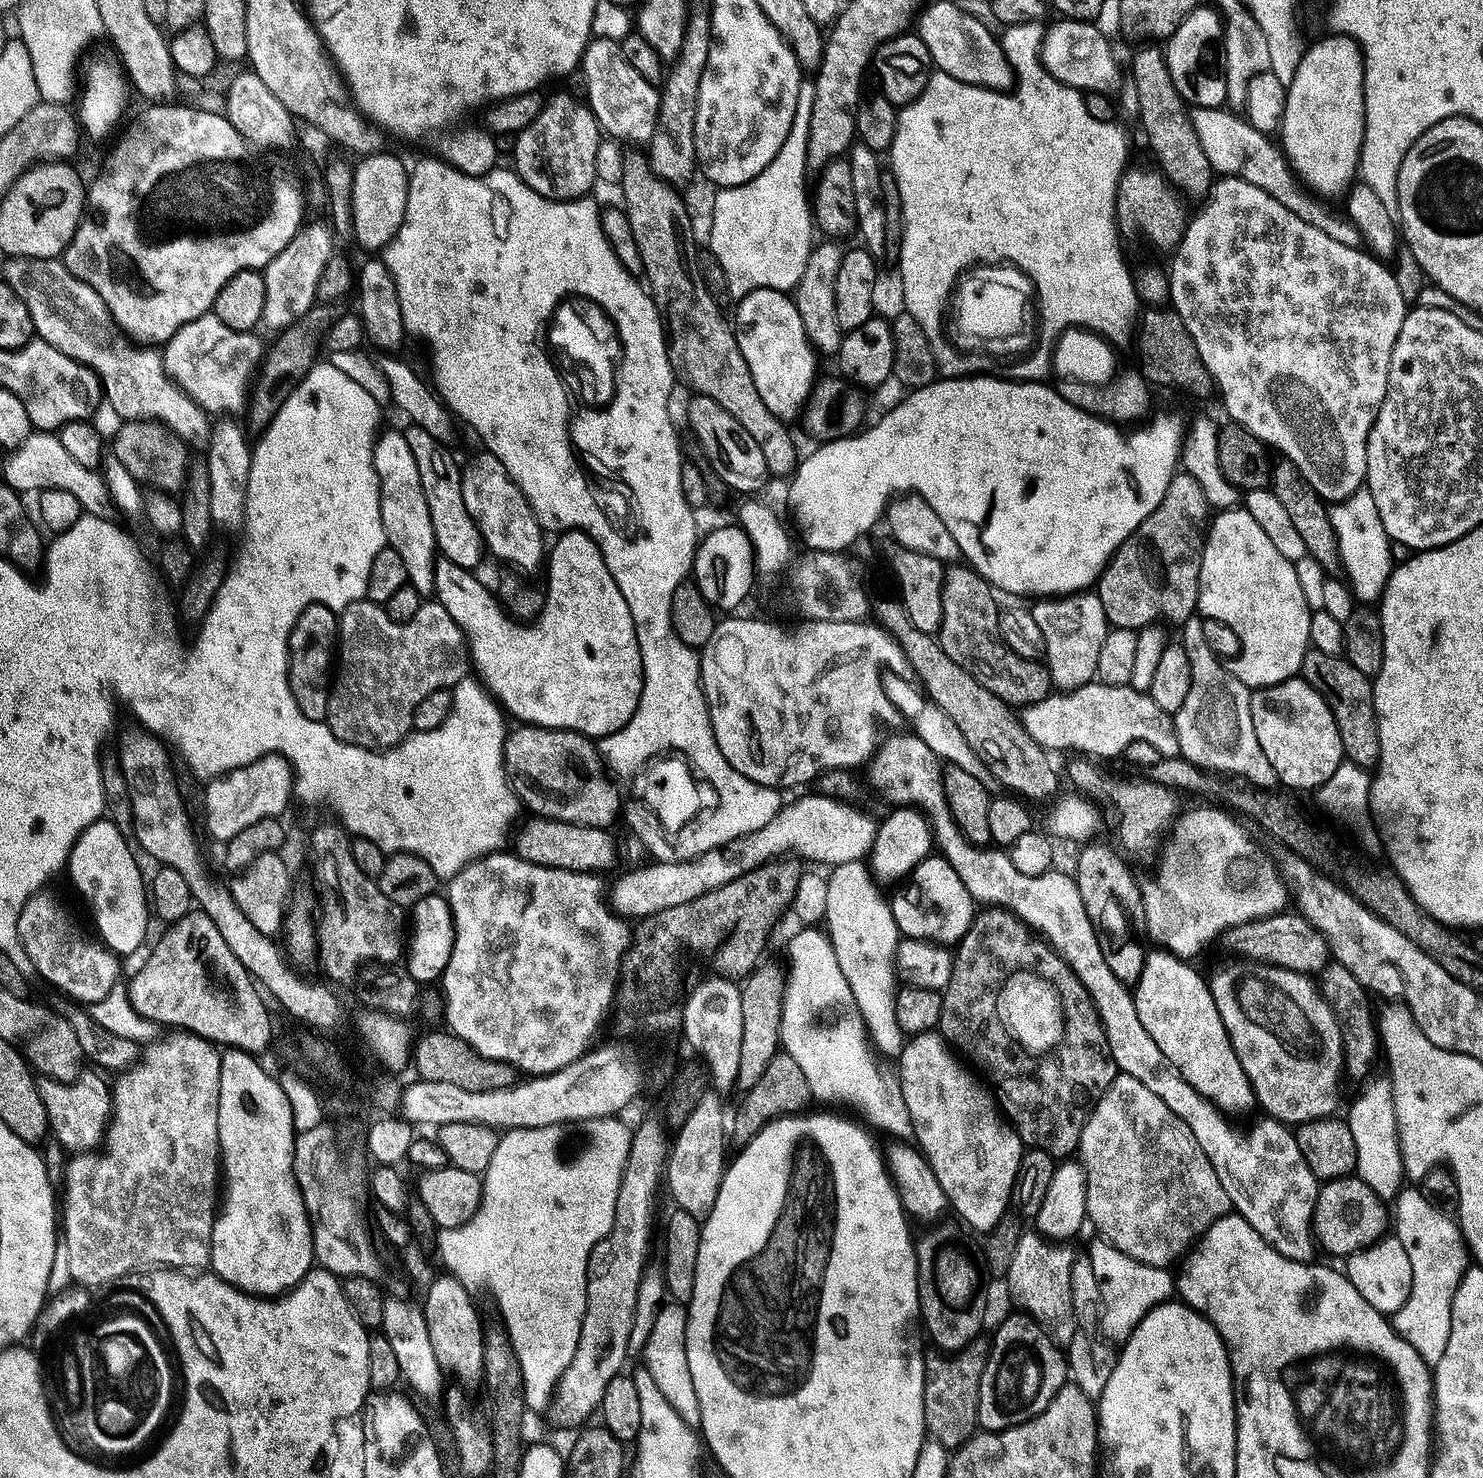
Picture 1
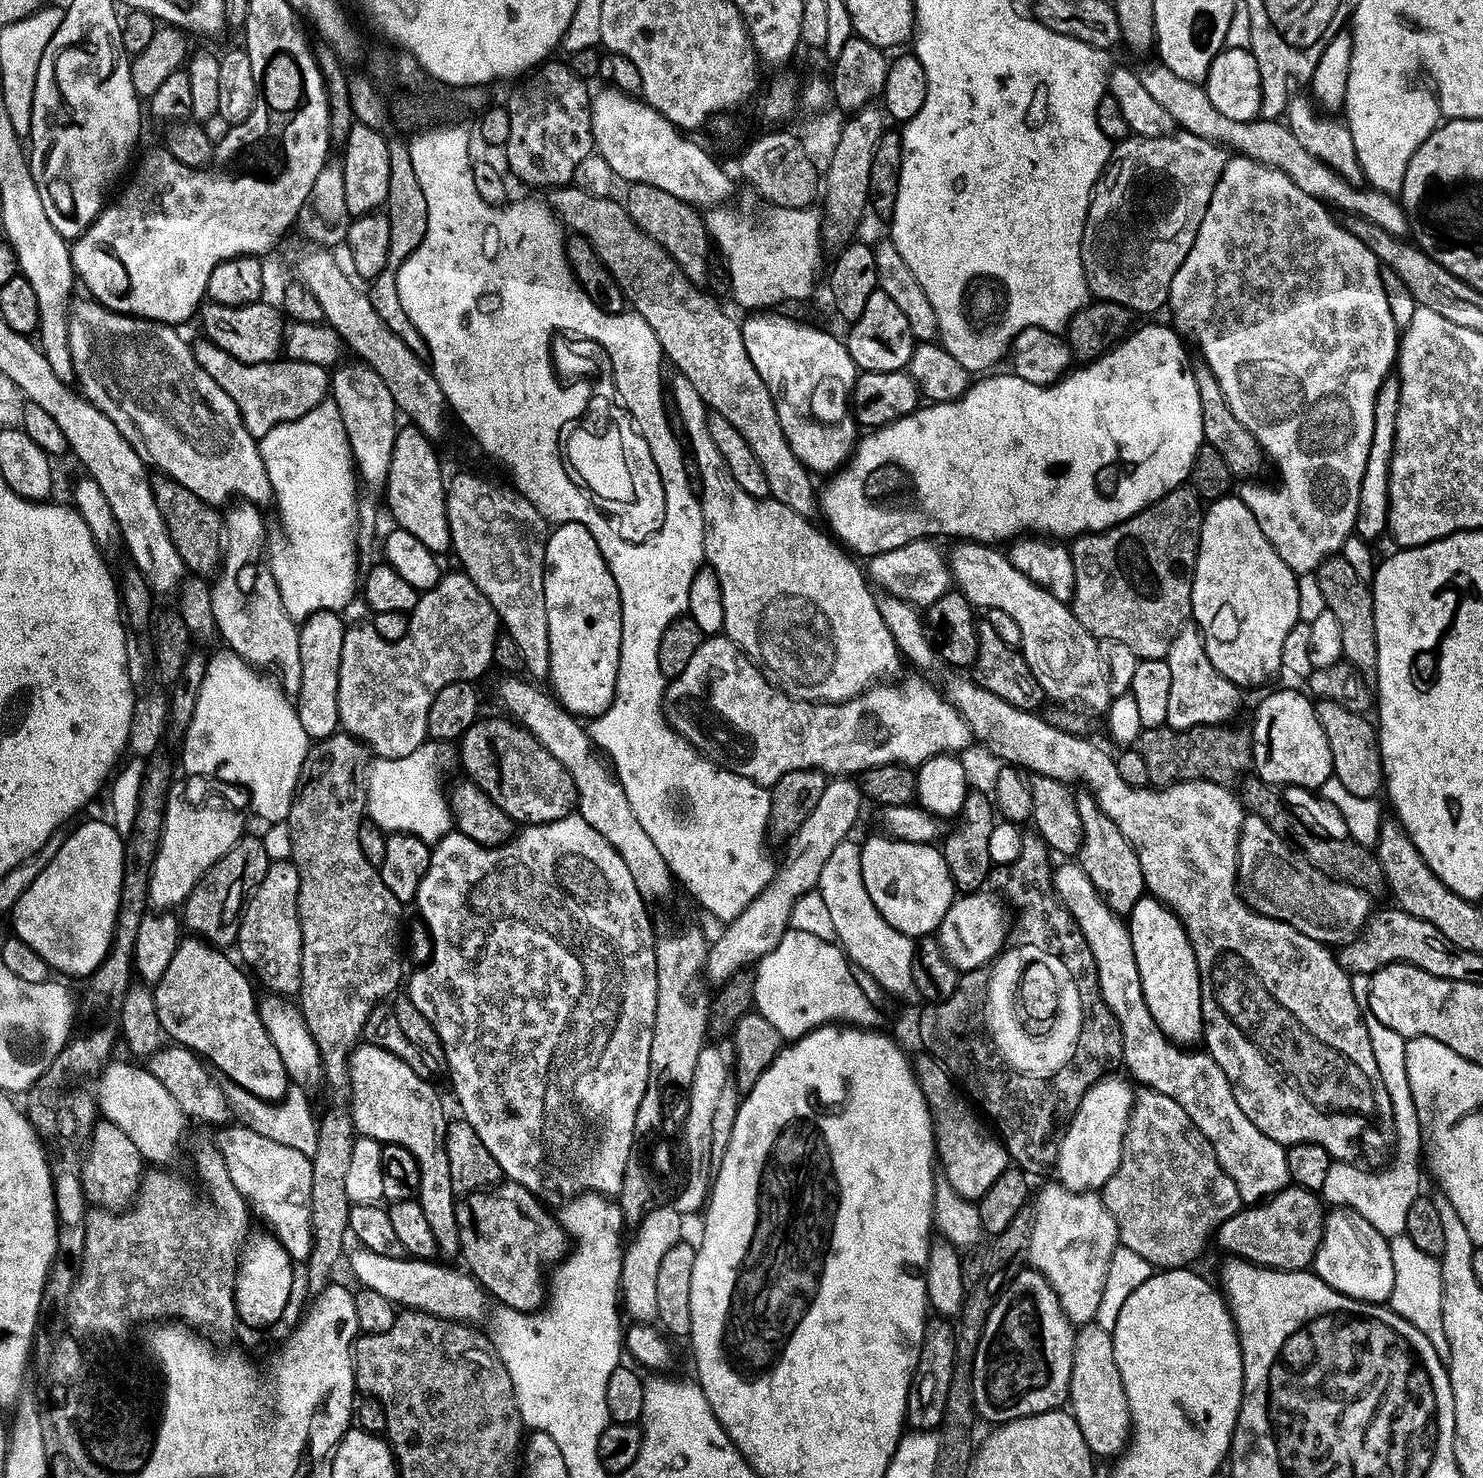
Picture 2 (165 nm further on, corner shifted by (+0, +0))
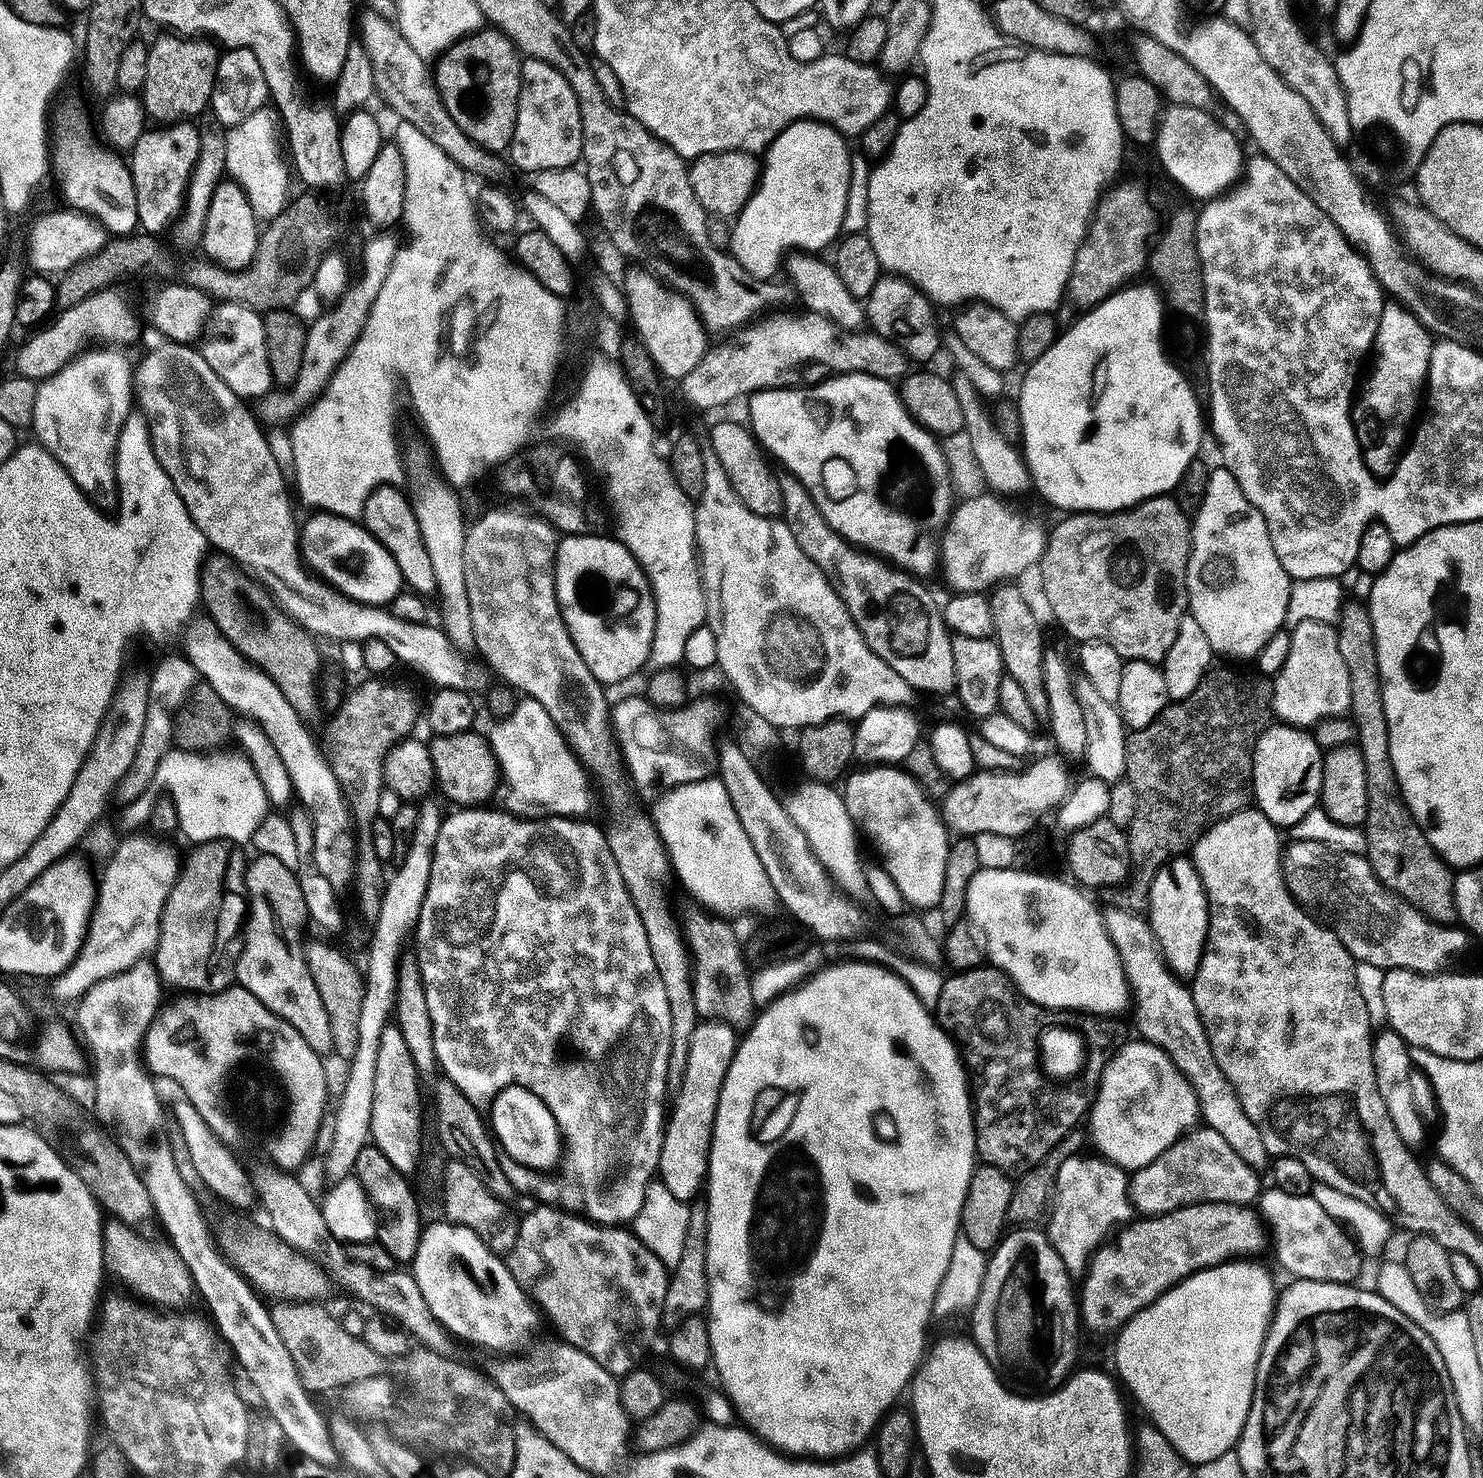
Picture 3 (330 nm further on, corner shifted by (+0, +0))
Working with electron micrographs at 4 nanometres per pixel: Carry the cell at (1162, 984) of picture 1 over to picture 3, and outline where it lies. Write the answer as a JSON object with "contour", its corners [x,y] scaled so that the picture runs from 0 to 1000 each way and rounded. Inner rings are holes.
{"contour":[[[803,581],[786,584],[778,594],[775,608],[775,624],[788,655],[796,662],[806,661],[815,640],[815,606]]]}

